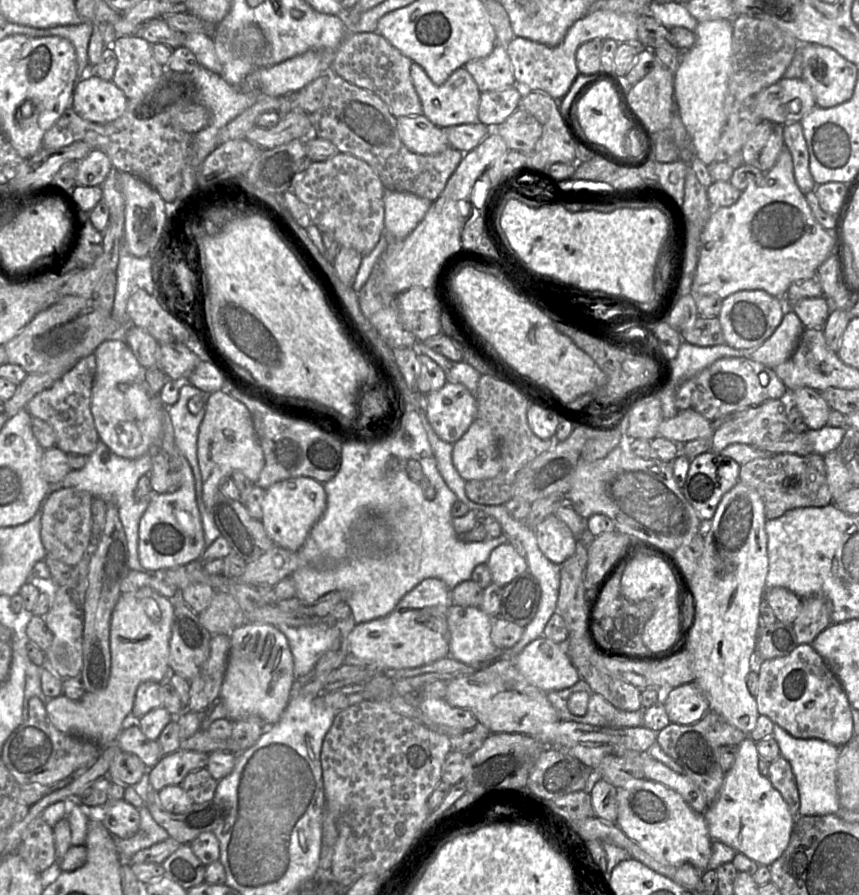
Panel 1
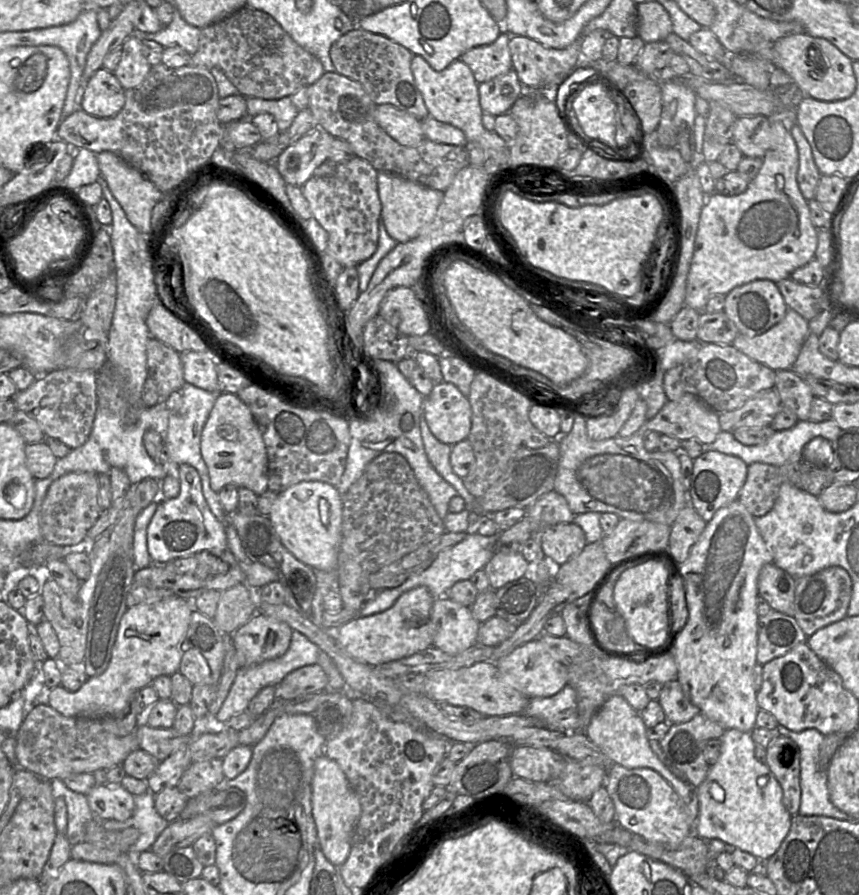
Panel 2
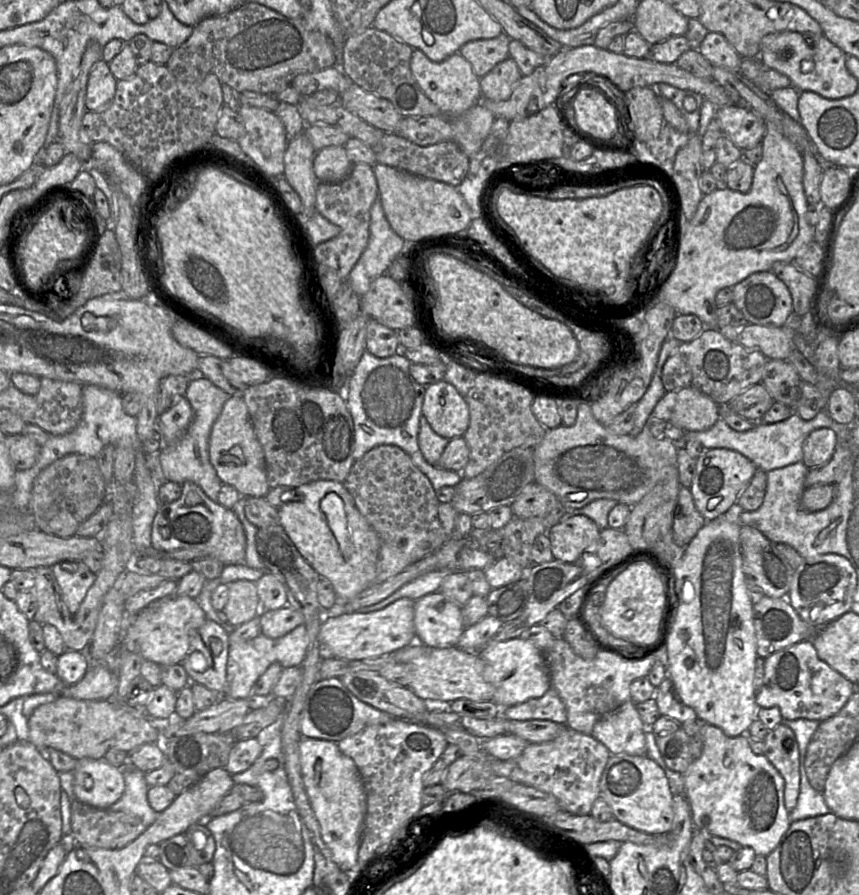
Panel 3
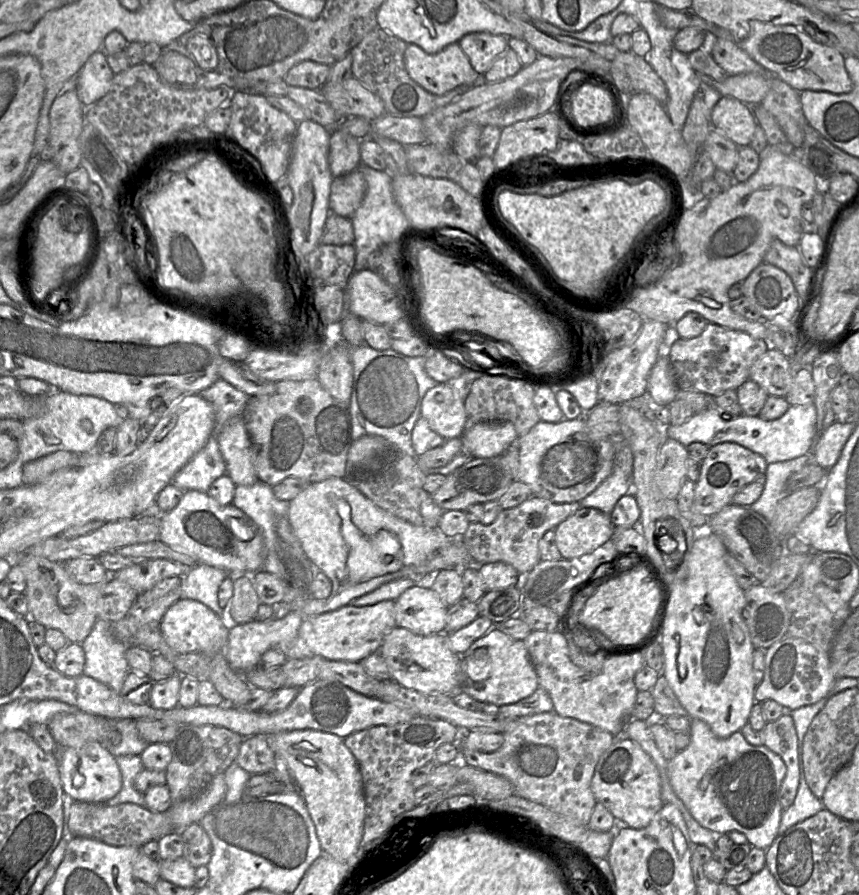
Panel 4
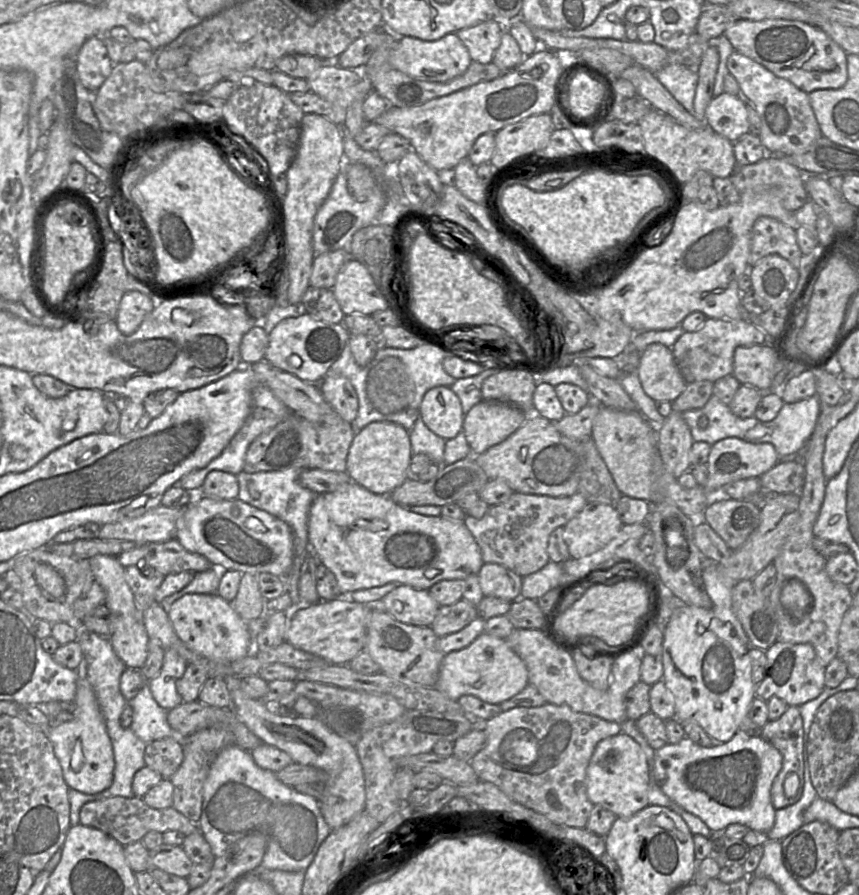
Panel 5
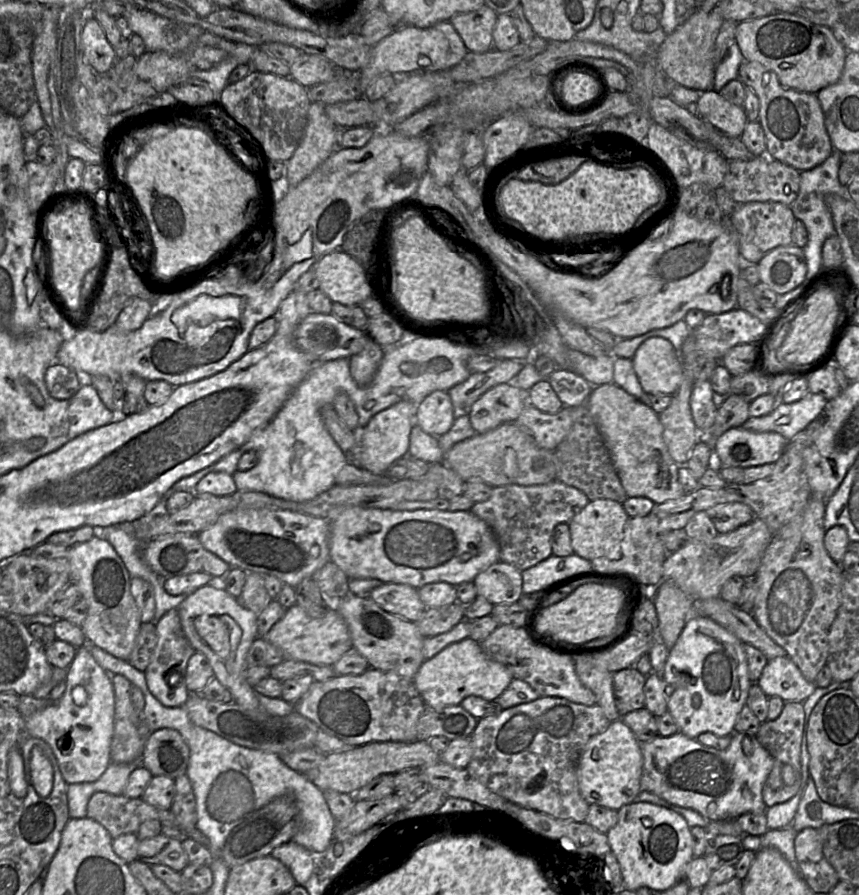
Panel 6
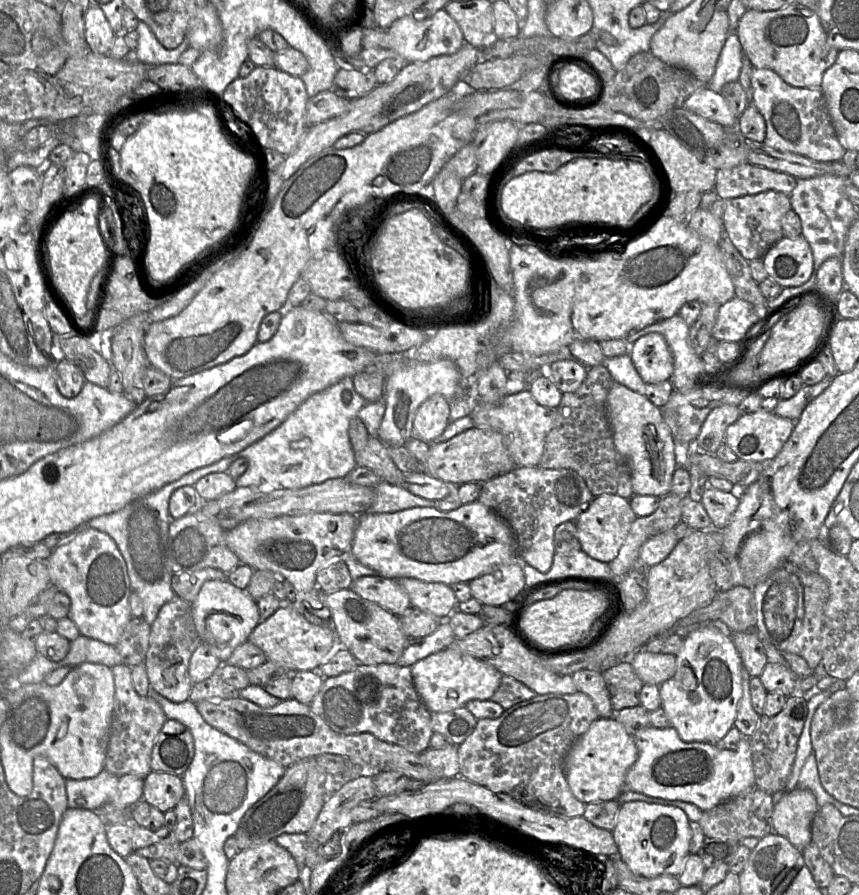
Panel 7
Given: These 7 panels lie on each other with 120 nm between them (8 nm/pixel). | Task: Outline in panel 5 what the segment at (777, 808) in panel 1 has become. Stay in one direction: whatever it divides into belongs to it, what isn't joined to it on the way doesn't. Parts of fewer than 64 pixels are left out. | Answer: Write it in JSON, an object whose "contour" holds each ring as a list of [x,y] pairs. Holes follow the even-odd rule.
{"contour":[[[738,731],[731,740],[726,743],[714,743],[709,747],[703,747],[694,743],[688,737],[684,737],[677,744],[666,744],[662,748],[658,749],[654,753],[654,758],[651,765],[651,782],[656,783],[661,791],[678,806],[701,819],[707,827],[713,831],[725,831],[725,829],[731,824],[741,824],[746,826],[752,831],[759,834],[766,835],[773,827],[775,821],[775,808],[771,801],[771,787],[774,779],[782,768],[783,757],[781,753],[770,743],[765,741],[762,737],[749,737],[743,735]]]}

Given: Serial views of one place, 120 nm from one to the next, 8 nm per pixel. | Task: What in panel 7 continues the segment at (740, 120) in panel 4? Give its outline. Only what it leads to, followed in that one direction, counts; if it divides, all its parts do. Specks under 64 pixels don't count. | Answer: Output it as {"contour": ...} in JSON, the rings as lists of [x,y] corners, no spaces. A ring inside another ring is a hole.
{"contour":[[[706,87],[684,101],[684,108],[725,127],[736,127],[738,118],[720,93]]]}

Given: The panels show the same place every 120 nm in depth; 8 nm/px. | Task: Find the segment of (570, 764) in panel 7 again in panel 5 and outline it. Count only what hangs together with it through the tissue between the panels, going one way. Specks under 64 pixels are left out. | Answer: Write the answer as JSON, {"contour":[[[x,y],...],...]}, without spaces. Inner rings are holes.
{"contour":[[[620,732],[600,741],[586,769],[585,785],[588,799],[619,818],[630,818],[649,806],[648,788],[651,772],[645,753],[630,736]]]}

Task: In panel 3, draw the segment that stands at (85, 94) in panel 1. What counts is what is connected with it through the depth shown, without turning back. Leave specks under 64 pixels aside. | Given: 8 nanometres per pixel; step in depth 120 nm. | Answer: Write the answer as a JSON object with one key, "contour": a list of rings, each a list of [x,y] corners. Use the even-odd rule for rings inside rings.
{"contour":[[[103,59],[92,67],[86,88],[85,107],[87,111],[102,111],[113,100],[117,79]]]}

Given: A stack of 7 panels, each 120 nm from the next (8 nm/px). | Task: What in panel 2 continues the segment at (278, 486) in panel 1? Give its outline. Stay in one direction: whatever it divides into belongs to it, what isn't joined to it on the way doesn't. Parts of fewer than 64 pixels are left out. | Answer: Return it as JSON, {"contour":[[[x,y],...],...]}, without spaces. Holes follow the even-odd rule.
{"contour":[[[302,481],[288,487],[272,505],[268,515],[282,544],[300,561],[314,570],[336,571],[342,537],[343,497],[336,486],[322,481]]]}

